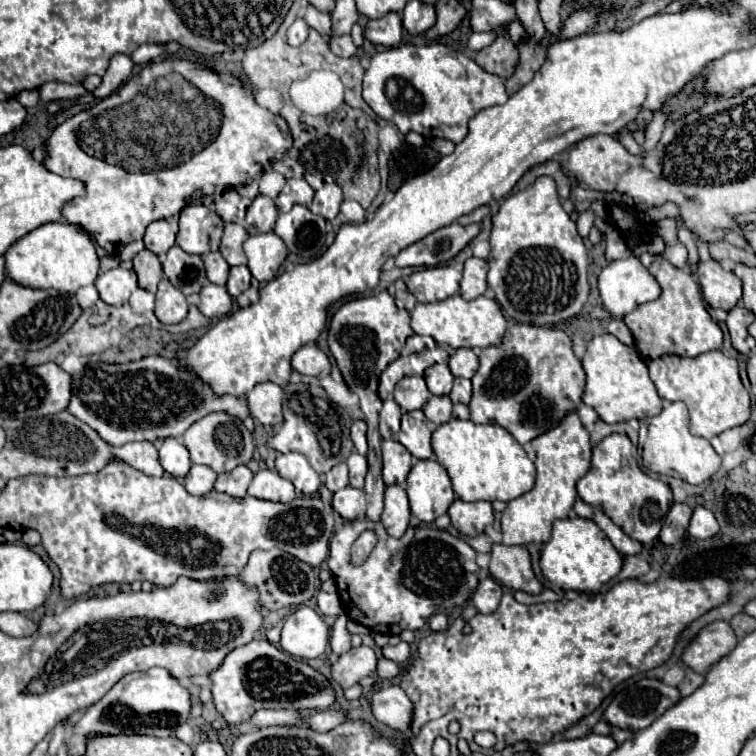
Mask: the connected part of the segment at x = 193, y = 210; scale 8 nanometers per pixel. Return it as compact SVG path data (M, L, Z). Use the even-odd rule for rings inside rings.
M188 205L180 213L176 245L194 255L206 255L220 247L224 221L202 205Z

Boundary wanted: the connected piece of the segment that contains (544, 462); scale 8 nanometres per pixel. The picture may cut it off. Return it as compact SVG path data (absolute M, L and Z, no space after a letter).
M568 411L566 417L546 431L544 435L532 439L532 449L536 451L536 485L532 491L512 499L502 513L502 543L504 545L526 545L526 543L546 543L552 535L552 523L556 519L568 517L576 501L576 481L588 471L592 447L590 435L580 423L576 411Z

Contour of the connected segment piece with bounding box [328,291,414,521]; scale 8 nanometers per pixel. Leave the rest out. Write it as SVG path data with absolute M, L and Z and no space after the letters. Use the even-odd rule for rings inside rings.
M380 291L370 297L358 297L346 301L332 317L330 329L328 329L328 349L332 357L338 363L338 369L350 387L352 393L360 399L360 409L366 415L368 423L368 475L366 475L366 499L368 499L368 511L366 517L370 521L378 521L384 505L384 481L382 481L382 453L380 443L382 437L378 433L378 413L382 409L382 401L378 397L378 383L384 369L400 357L400 349L409 336L414 335L410 327L410 315L404 309L398 309L394 305L394 299L388 291Z

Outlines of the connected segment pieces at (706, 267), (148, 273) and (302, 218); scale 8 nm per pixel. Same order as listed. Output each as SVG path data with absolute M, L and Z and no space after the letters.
M714 259L698 263L698 283L706 303L714 309L720 307L724 311L730 311L742 297L740 279L732 271L722 269L722 265Z
M142 249L136 257L134 257L134 271L138 275L138 285L150 293L156 291L156 285L162 279L162 265L158 255L154 255L148 249Z
M292 207L288 213L280 213L274 233L286 243L288 251L314 261L326 253L326 221L314 215L308 207Z

